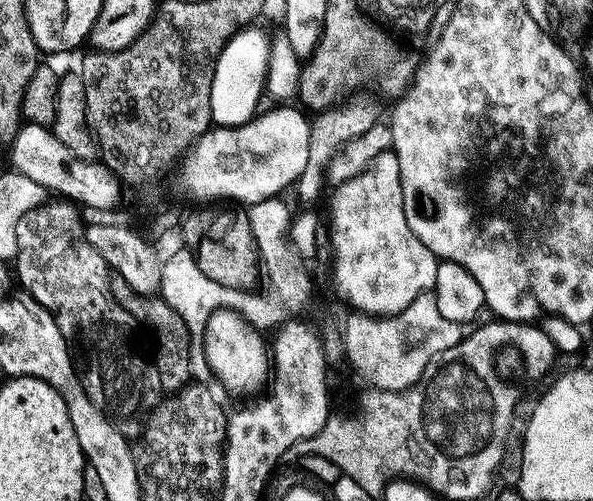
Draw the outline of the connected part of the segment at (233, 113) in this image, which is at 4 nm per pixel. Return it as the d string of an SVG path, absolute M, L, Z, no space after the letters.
M243 28L233 34L220 52L212 76L210 116L219 127L244 125L255 117L258 101L264 98L266 69L270 64L271 39L262 30Z

